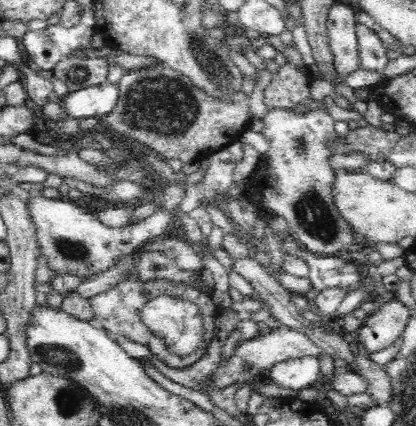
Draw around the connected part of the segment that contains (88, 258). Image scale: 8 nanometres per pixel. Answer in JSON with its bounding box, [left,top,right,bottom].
[27,195,174,279]

